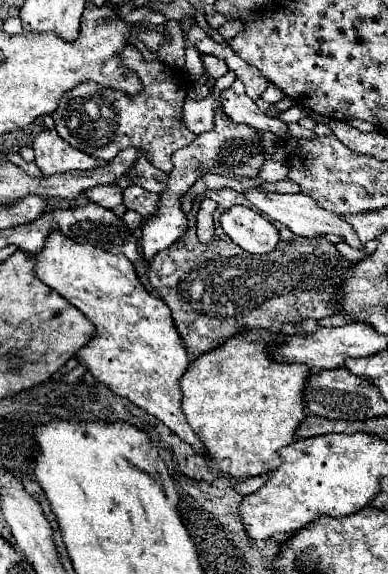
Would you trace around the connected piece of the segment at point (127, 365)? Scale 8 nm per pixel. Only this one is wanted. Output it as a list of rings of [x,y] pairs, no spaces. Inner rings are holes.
[[[54,231],[54,235],[50,235],[50,239],[46,239],[46,247],[42,247],[42,251],[32,255],[32,261],[34,261],[36,277],[42,283],[46,283],[50,289],[58,291],[76,309],[80,309],[82,315],[96,329],[92,341],[88,341],[88,345],[84,345],[76,353],[78,363],[84,365],[100,385],[106,385],[116,395],[130,399],[146,413],[158,417],[182,441],[192,445],[198,453],[204,453],[200,439],[196,437],[196,433],[192,431],[192,427],[188,425],[188,421],[180,409],[182,391],[178,387],[178,379],[184,375],[192,357],[182,347],[182,339],[176,333],[168,305],[162,299],[150,295],[142,287],[142,283],[136,277],[134,265],[124,255],[112,255],[108,251],[102,251],[100,247],[74,243],[72,239],[66,239],[66,235],[62,235],[62,231]]]

